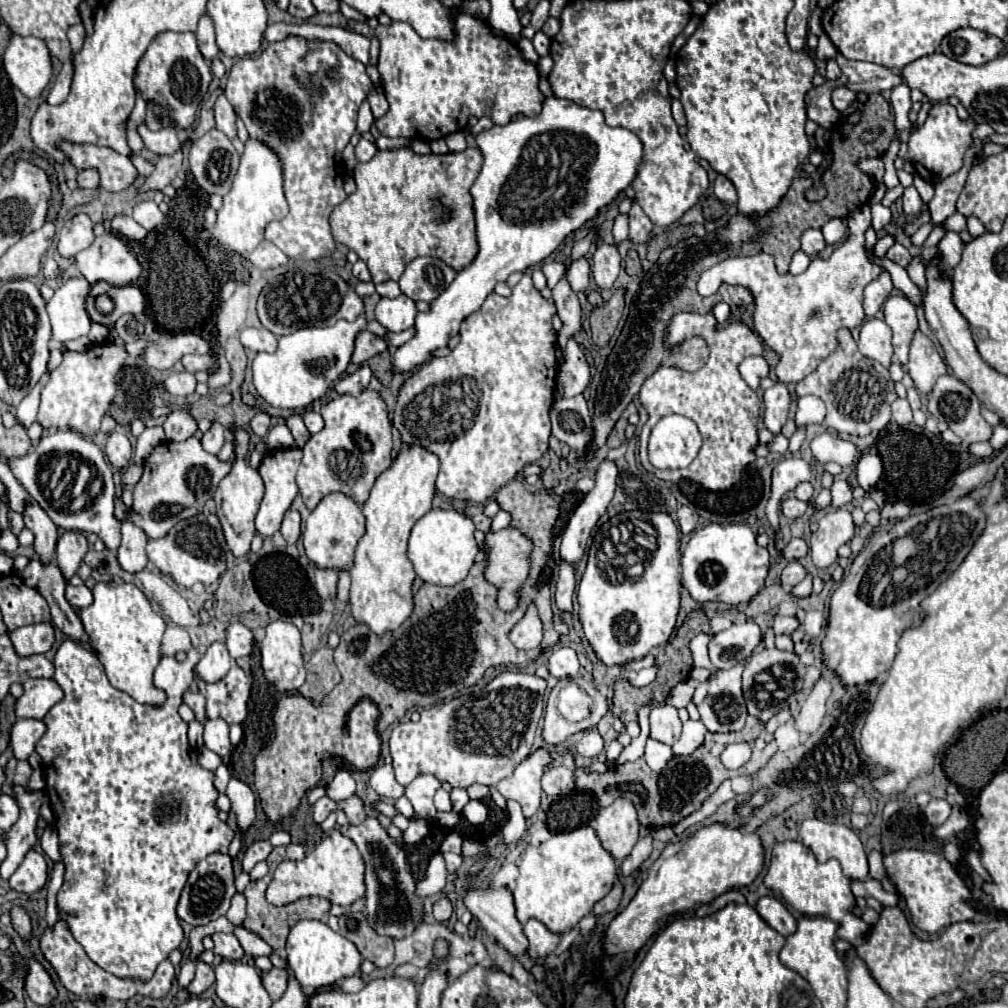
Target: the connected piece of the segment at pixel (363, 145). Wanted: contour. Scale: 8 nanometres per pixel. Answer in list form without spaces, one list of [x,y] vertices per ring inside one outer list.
[[[361,138],[360,143],[356,145],[356,159],[358,161],[370,161],[376,153],[376,145],[368,139]]]

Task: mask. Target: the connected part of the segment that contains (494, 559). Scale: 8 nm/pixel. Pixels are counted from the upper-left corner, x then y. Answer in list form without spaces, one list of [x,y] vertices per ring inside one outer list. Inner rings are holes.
[[[476,513],[472,517],[476,529],[486,533],[486,567],[484,567],[484,575],[486,581],[494,587],[498,587],[498,607],[502,611],[512,611],[514,607],[518,607],[520,603],[520,591],[522,585],[530,573],[530,551],[534,549],[534,543],[530,543],[530,539],[526,539],[526,535],[522,535],[522,531],[518,531],[518,527],[506,527],[502,531],[490,531],[492,525],[492,517],[486,517],[484,513]]]

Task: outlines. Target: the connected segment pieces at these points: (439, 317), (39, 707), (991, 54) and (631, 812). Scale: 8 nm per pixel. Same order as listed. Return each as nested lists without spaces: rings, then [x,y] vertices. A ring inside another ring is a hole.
[[[558,97],[544,99],[542,111],[536,117],[518,115],[512,117],[508,125],[494,125],[492,129],[478,133],[476,143],[482,151],[484,163],[470,193],[474,199],[480,251],[466,269],[456,273],[452,285],[440,293],[436,303],[432,303],[430,313],[416,315],[416,335],[412,341],[398,347],[392,371],[408,373],[426,363],[434,349],[446,347],[448,339],[458,335],[460,323],[482,307],[498,281],[506,281],[510,273],[524,271],[544,261],[570,233],[578,231],[584,223],[594,219],[600,209],[608,207],[622,191],[626,191],[632,185],[634,175],[638,175],[638,167],[644,163],[642,141],[632,131],[608,127],[600,111],[592,111],[570,99]]]
[[[28,679],[24,683],[24,695],[16,701],[16,717],[42,719],[62,697],[64,693],[54,679]]]
[[[958,29],[942,39],[942,53],[966,65],[984,65],[998,57],[1004,43],[976,29]]]
[[[618,799],[610,807],[600,809],[594,819],[594,831],[602,847],[618,861],[622,861],[638,841],[638,827],[636,809],[626,799]]]

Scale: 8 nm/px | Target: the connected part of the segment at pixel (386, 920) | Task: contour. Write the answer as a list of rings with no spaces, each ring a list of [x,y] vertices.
[[[368,817],[362,825],[348,827],[344,835],[356,843],[366,863],[364,915],[370,927],[376,933],[388,935],[392,939],[404,939],[412,935],[414,927],[418,927],[418,923],[422,923],[422,919],[426,917],[426,911],[424,911],[422,899],[416,893],[416,879],[410,871],[410,865],[402,847],[386,833],[378,817]]]

